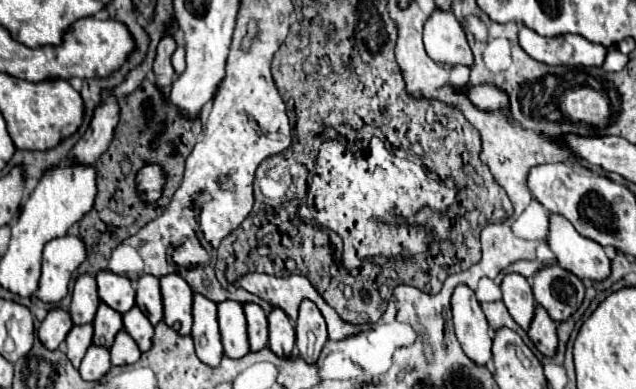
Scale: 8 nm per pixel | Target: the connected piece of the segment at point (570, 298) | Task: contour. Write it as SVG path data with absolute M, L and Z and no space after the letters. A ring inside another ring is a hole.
M551 264L533 276L533 296L555 322L567 320L583 302L585 286L573 272Z

